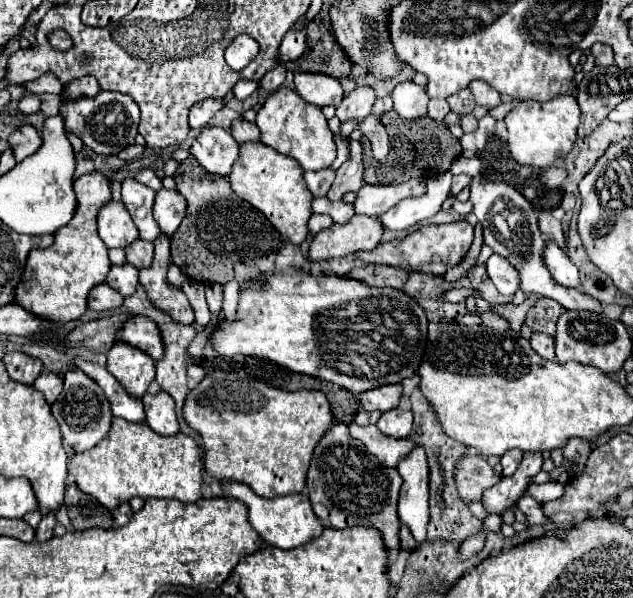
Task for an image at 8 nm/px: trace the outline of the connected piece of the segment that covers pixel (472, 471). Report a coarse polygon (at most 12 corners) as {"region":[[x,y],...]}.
{"region":[[484,456],[456,462],[454,480],[464,502],[480,500],[500,476]]}

